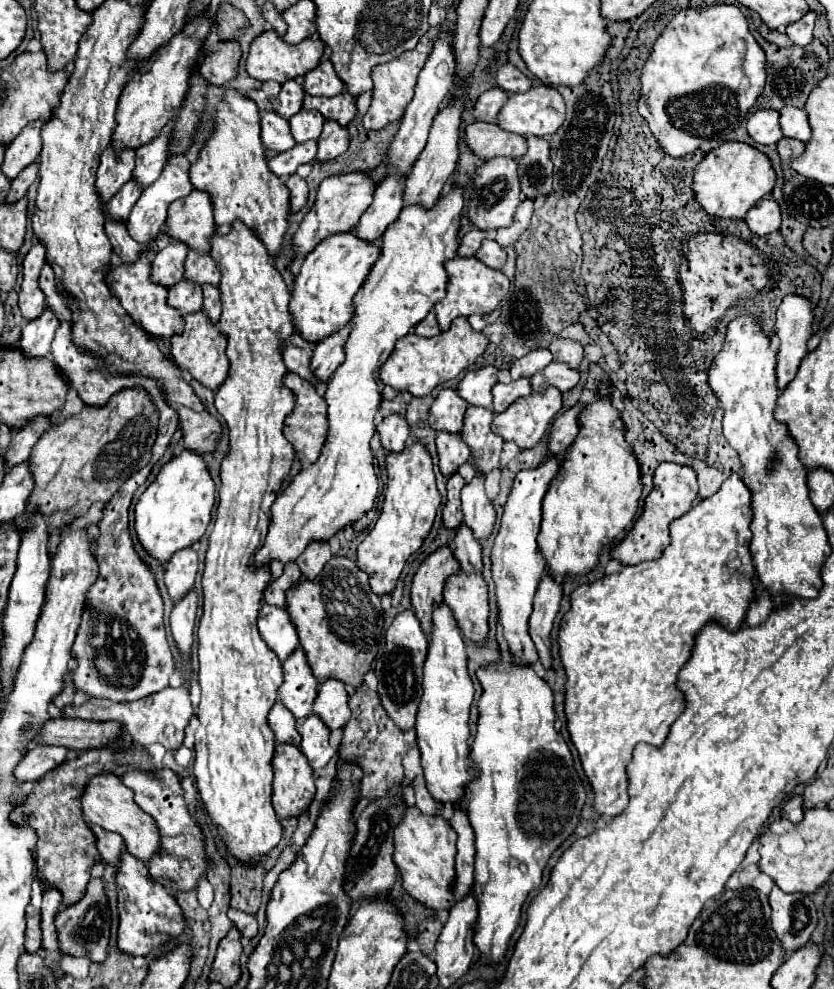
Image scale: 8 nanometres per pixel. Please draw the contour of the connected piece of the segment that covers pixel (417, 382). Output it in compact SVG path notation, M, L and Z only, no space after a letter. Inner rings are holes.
M431 311L417 327L415 333L409 333L401 337L391 353L391 357L385 361L381 373L381 381L385 385L395 387L397 391L409 391L415 397L429 395L437 385L443 385L445 381L457 377L461 371L471 369L481 355L485 353L489 341L483 333L475 331L467 317L457 317L451 323L451 329L447 333L439 333L439 325L435 319L435 311ZM439 333L439 335L437 335ZM423 335L423 337L419 337ZM429 337L429 339L427 339Z

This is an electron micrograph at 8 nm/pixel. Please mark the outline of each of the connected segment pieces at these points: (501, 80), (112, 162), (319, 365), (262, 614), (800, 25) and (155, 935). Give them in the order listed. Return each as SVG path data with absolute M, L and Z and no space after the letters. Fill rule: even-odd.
M507 63L497 71L497 85L501 89L505 89L507 93L525 93L527 89L531 89L531 79L521 73L515 65Z
M109 145L101 153L101 165L97 169L97 189L103 203L107 203L133 175L135 167L135 151L133 149L117 149Z
M351 323L343 325L329 337L321 339L315 347L311 369L315 369L315 377L319 377L319 383L329 381L331 375L337 371L337 367L345 361L345 343L351 333Z
M263 603L259 611L257 621L261 637L267 641L267 645L277 653L281 661L285 661L293 649L299 645L297 629L291 623L291 617L285 607L275 607L269 603Z
M807 11L799 21L787 25L787 35L795 45L809 45L813 39L813 23L815 23L815 13Z
M125 853L121 857L121 867L117 871L119 887L119 949L129 955L149 955L153 949L169 943L171 939L183 935L187 929L187 919L163 885L159 885L143 861Z

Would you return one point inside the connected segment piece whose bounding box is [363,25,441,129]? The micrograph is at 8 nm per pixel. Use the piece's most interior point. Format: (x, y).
(394, 82)

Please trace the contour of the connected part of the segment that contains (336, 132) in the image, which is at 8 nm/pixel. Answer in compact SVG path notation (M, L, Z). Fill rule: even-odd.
M327 119L323 133L319 137L319 151L317 151L317 161L331 161L339 157L341 153L347 151L349 145L349 131L347 127L339 125L337 121Z

